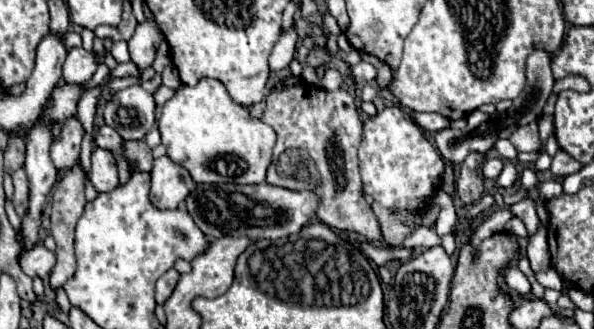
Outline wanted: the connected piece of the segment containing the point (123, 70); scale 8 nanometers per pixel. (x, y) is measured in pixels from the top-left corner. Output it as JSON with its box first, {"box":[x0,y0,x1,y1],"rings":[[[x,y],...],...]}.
{"box":[111,62,141,78],"rings":[[[127,62],[127,64],[119,64],[113,72],[111,72],[111,76],[115,76],[115,78],[122,78],[128,76],[139,76],[141,74],[141,70],[133,64],[133,62]]]}

